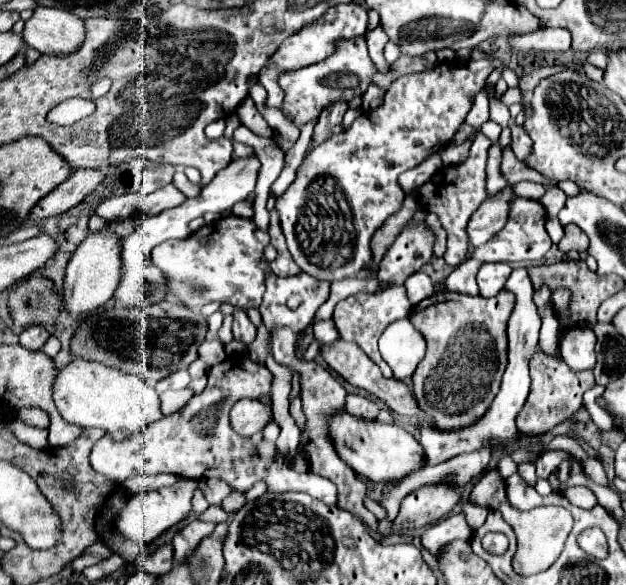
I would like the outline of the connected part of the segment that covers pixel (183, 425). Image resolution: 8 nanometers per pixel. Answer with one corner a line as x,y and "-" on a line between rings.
247,356
227,358
209,370
209,382
205,390
193,396
175,414
163,416
139,434
125,440
115,442
107,434
97,440
89,456
91,466
107,478
119,478
119,482
137,474
149,476
169,472
191,480
219,478
239,492
247,492
255,482
263,480
269,492
307,492
309,496
333,506
337,500
337,488
333,482
321,476
295,472
293,462
285,460
277,452
275,442
265,440
261,432
253,436
237,436
237,432
229,428
229,412
233,404
243,398
257,400
261,396
271,396
271,384
273,374
265,364
253,362

